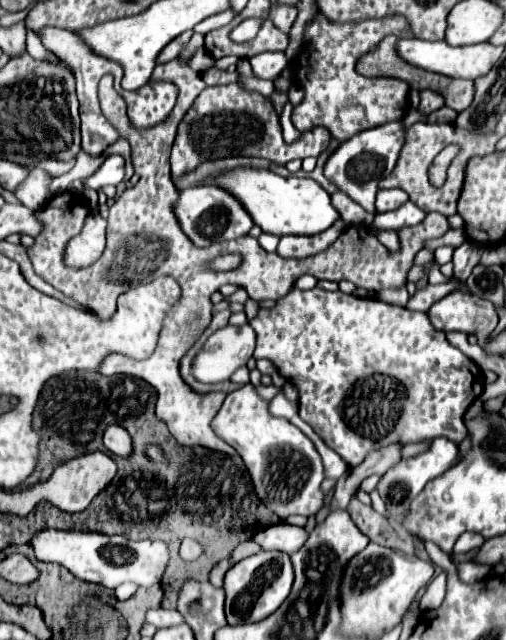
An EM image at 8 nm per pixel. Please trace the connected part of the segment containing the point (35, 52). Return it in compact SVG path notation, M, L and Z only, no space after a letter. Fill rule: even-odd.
M26 29L26 34L26 49L33 58L53 64L61 62L57 56L42 45L40 39L32 30Z

